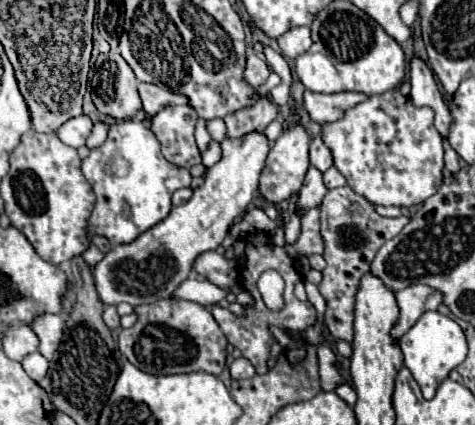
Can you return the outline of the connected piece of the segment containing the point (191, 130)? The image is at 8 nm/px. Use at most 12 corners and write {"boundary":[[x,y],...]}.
{"boundary":[[170,106],[152,118],[160,150],[182,168],[201,163],[196,112]]}

